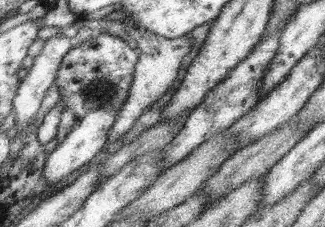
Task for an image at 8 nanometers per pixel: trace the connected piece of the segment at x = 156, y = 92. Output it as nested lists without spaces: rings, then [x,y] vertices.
[[[129,23],[124,25],[124,31],[136,43],[137,47],[134,48],[139,52],[139,58],[135,65],[133,80],[127,98],[123,106],[117,111],[117,116],[110,128],[105,147],[108,147],[113,141],[121,139],[125,133],[128,133],[134,127],[138,117],[146,109],[150,109],[152,103],[158,101],[162,95],[169,91],[168,89],[173,85],[176,77],[178,77],[178,71],[182,67],[182,59],[188,53],[192,53],[192,37],[190,37],[190,32],[183,37],[178,37],[178,39],[168,40],[146,30],[130,27]]]

